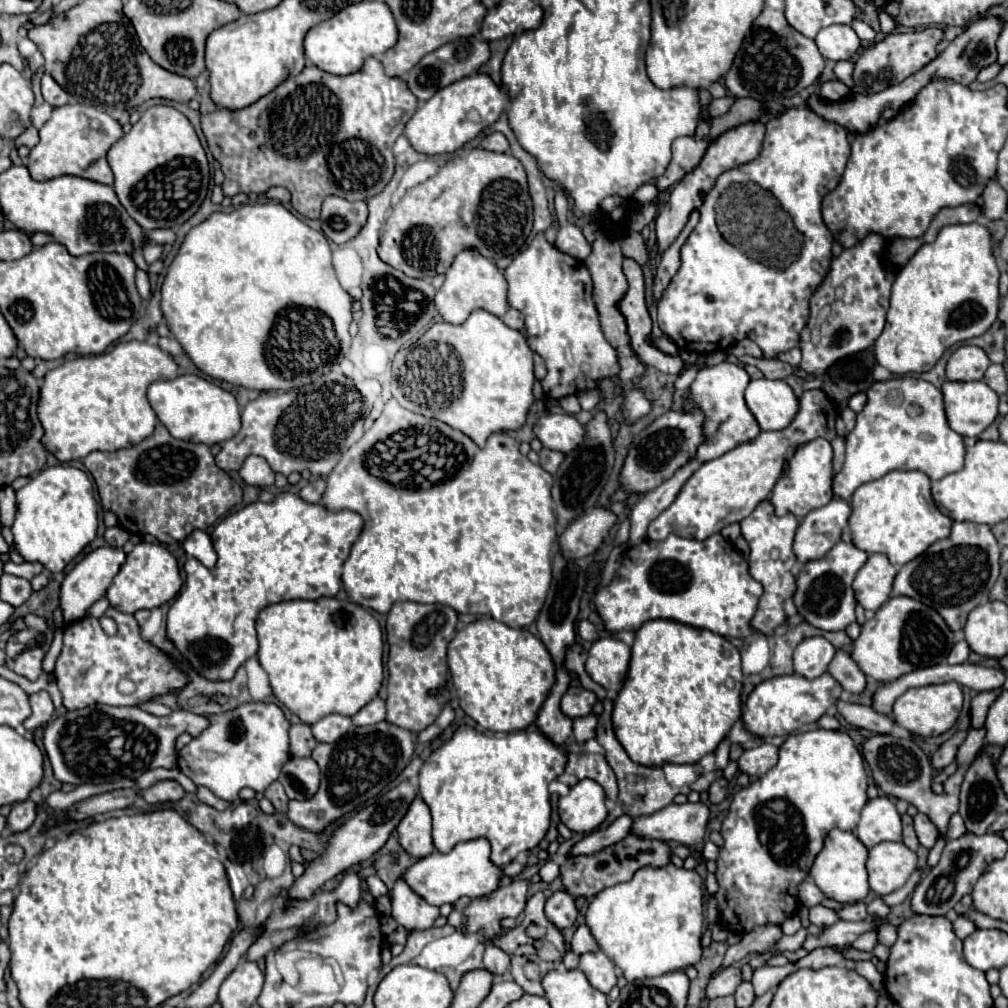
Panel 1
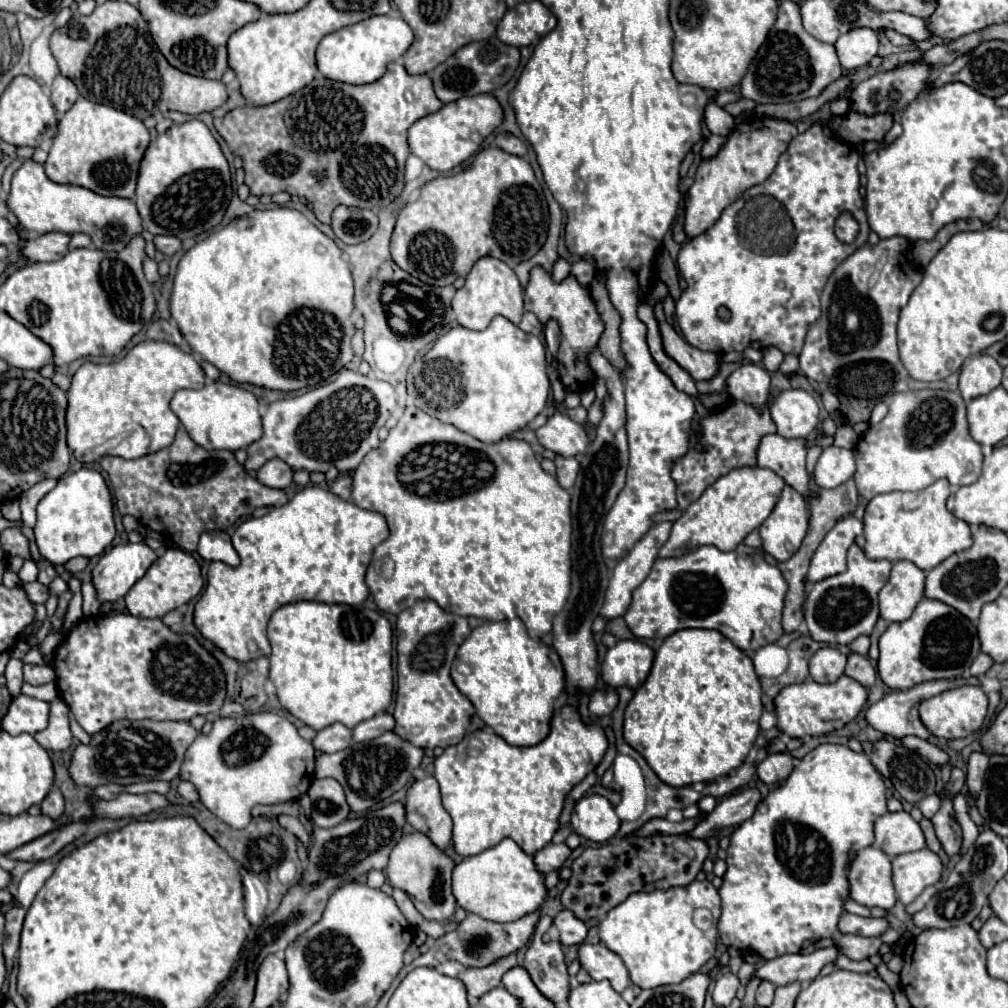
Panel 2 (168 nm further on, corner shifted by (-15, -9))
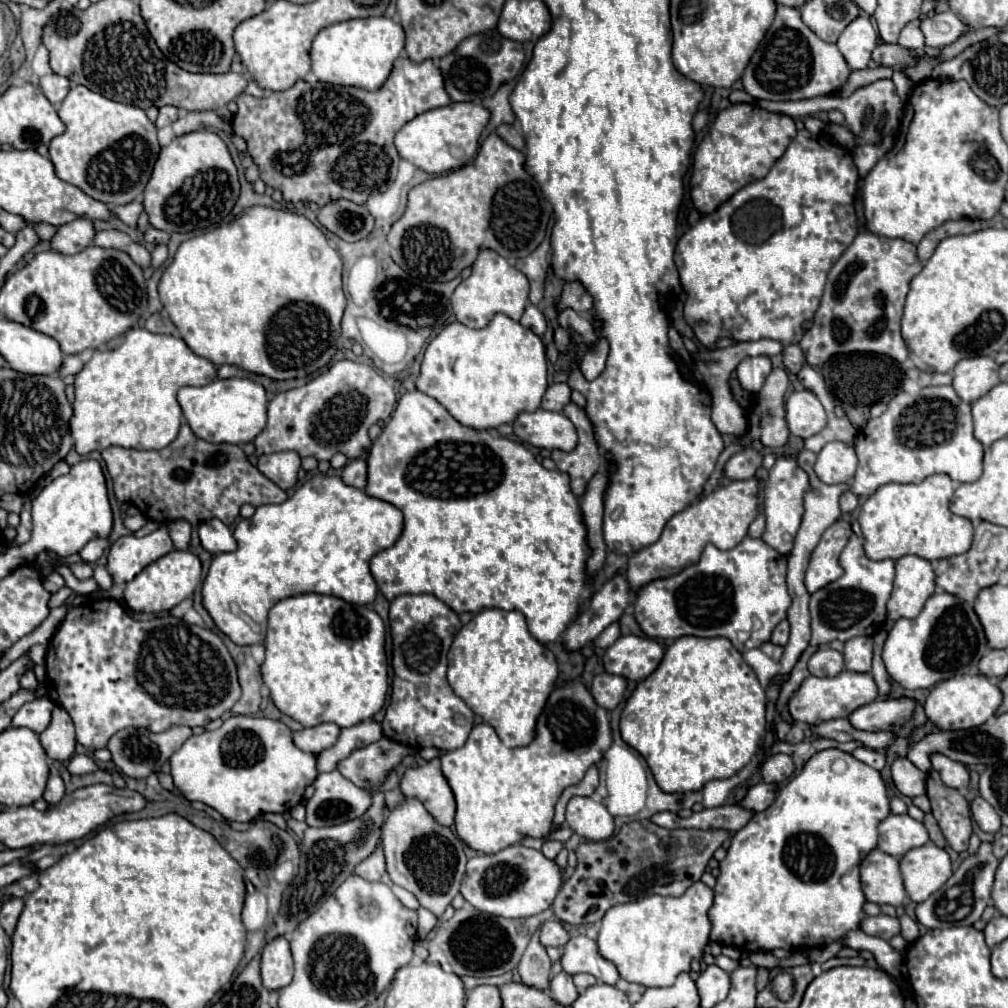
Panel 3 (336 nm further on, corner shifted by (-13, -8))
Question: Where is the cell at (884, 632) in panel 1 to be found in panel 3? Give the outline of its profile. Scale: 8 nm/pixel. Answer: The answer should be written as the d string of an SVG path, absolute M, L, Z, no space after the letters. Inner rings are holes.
M936 590L924 604L924 610L914 618L896 620L884 644L884 664L894 682L908 690L930 688L940 680L964 674L968 664L976 672L980 658L988 652L986 634L970 602L962 602L954 594Z

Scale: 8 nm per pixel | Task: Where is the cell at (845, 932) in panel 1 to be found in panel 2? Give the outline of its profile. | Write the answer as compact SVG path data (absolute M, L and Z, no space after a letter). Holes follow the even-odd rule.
M832 945L826 949L816 949L812 953L792 953L782 955L772 961L766 961L754 975L774 983L774 985L790 985L790 983L810 983L818 977L820 969L828 963L834 963L840 955L840 947Z

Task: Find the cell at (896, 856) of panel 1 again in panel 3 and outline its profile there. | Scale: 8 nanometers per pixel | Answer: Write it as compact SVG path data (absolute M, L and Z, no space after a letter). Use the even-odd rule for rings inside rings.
M928 842L904 854L900 858L900 870L910 900L918 904L946 884L952 874L952 862L944 848Z

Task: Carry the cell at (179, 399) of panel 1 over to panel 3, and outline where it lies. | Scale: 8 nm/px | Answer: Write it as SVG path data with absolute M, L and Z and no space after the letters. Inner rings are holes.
M248 378L214 380L200 388L180 388L178 402L194 434L206 442L246 444L252 442L266 426L266 390L262 384Z

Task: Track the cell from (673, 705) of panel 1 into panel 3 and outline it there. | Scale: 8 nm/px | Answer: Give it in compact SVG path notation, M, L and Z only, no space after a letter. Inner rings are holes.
M678 638L666 650L654 674L636 686L620 718L624 742L644 756L658 786L670 794L700 790L710 780L730 778L740 772L756 754L764 730L766 692L728 638Z

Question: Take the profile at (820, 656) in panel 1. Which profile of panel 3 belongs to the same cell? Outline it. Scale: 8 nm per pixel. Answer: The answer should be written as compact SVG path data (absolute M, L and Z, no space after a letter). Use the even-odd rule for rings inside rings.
M820 648L816 654L812 654L808 662L808 670L814 676L836 676L844 670L844 656L832 648Z

